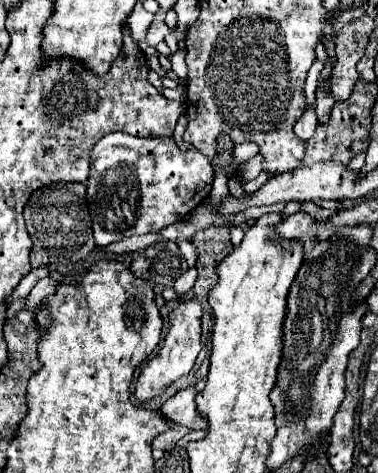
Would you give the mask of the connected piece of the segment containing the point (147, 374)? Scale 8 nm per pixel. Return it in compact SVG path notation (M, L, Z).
M180 300L178 308L174 308L170 312L170 330L166 334L164 346L160 348L160 352L146 364L146 368L142 370L138 384L136 384L136 398L140 402L146 402L154 396L158 396L170 382L174 382L176 378L188 374L194 366L194 360L200 352L200 320L202 320L202 308L196 300Z

